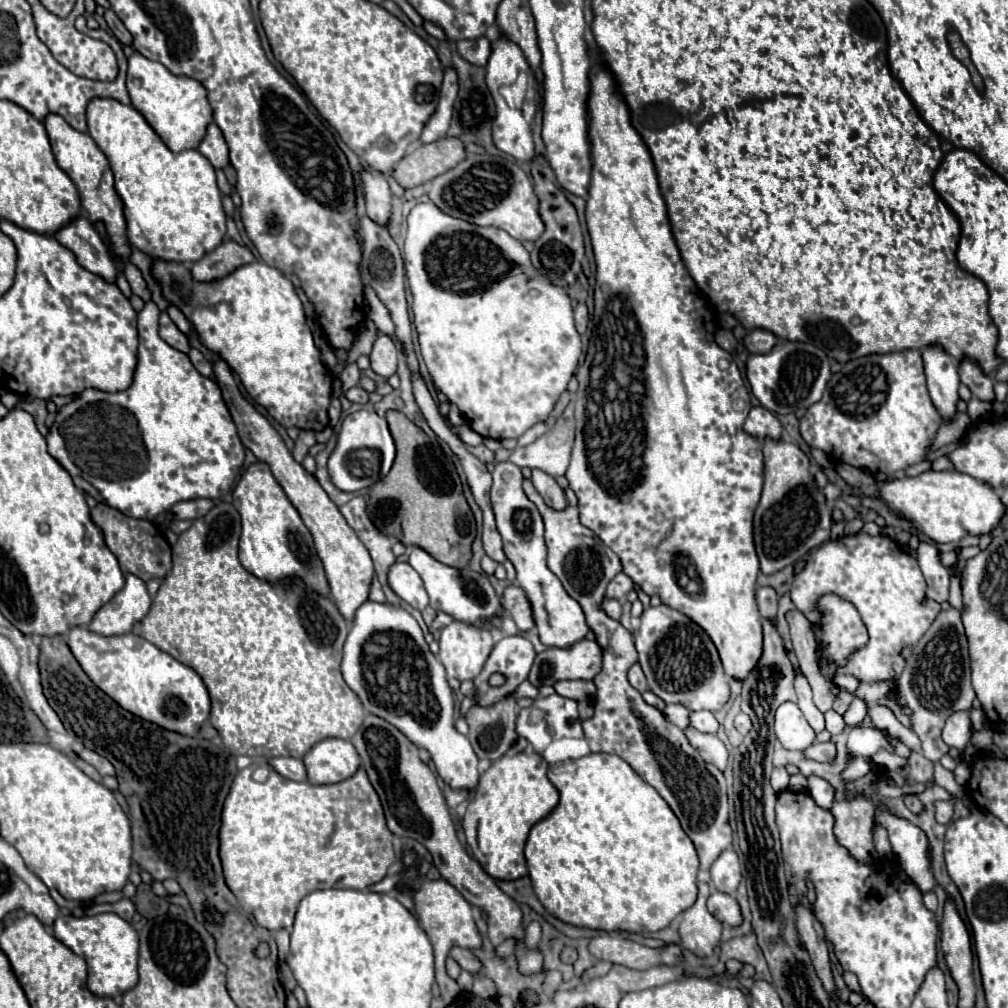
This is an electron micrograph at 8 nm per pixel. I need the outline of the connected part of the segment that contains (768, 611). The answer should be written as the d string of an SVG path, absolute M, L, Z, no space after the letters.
M758 587L756 589L756 599L758 599L758 607L760 607L762 617L776 625L776 611L778 611L776 591L772 587Z

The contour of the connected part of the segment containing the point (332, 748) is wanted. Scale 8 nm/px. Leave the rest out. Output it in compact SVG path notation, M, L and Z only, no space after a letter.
M324 739L304 757L310 783L340 783L360 769L358 753L346 739Z

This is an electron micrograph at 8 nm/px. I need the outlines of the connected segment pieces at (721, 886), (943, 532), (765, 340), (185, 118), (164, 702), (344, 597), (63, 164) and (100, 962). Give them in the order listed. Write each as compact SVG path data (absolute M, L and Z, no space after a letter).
M732 847L722 851L722 855L712 863L710 875L712 875L712 883L718 891L724 891L728 895L732 895L736 891L742 873L740 873L738 855Z
M926 471L918 477L902 477L894 481L884 481L880 483L880 499L890 505L890 509L910 521L916 521L924 535L932 539L934 543L958 543L966 535L986 535L1000 527L1004 515L1006 515L1006 505L1000 501L1000 497L994 493L994 489L970 475L958 473L958 471Z
M766 329L752 330L744 338L746 348L756 354L770 353L776 343L778 343L778 337Z
M138 51L128 57L128 73L126 73L126 89L132 101L132 107L138 109L148 125L158 133L164 145L178 153L184 149L196 149L206 135L208 123L212 123L212 111L206 97L206 89L202 83L190 77L172 75L162 63L150 61Z
M72 627L66 643L92 683L112 697L122 709L190 737L198 735L198 727L208 719L210 697L200 675L150 641L134 633L104 637L88 627Z
M222 359L216 361L214 375L218 379L218 385L222 389L222 395L226 399L228 409L230 409L230 415L236 423L236 429L238 429L238 435L240 435L242 443L256 455L256 459L264 461L270 467L276 481L282 485L284 493L288 495L292 505L298 509L302 521L312 531L318 557L322 559L322 565L326 569L326 577L328 577L328 583L330 583L330 589L332 589L334 603L338 605L340 613L350 621L354 617L354 611L358 609L358 603L364 603L368 599L368 589L370 589L372 575L374 575L374 565L370 563L370 553L366 551L364 543L358 539L354 529L346 523L346 519L342 517L338 507L328 499L328 495L320 487L320 483L306 469L302 469L300 463L296 463L292 459L290 451L286 449L286 445L284 445L282 437L276 433L276 429L266 421L264 415L260 415L242 397L236 381L232 377L230 367Z
M56 113L46 115L44 127L50 137L50 145L52 145L56 163L64 173L68 173L68 177L78 187L82 207L88 213L90 221L104 221L108 239L112 245L112 253L116 253L120 257L128 257L130 249L126 243L126 221L122 219L122 201L118 199L118 195L114 195L114 177L112 177L106 155L98 149L98 145L94 143L94 139L88 133L80 133L80 131L72 129L64 121L64 117L60 117Z
M116 913L94 917L58 917L54 935L88 963L88 989L96 997L120 997L138 983L138 933Z

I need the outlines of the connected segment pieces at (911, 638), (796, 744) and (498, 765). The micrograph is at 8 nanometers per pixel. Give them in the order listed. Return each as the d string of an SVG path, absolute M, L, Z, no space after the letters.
M858 533L822 543L822 595L832 593L850 601L868 629L868 643L852 651L844 665L836 665L836 673L854 675L860 683L888 681L892 689L886 699L898 703L896 687L906 659L940 611L940 603L924 601L924 591L926 581L918 561L884 535Z
M786 701L776 709L774 731L776 731L778 741L786 749L800 749L800 751L808 749L816 739L812 727L804 719L802 711L792 701Z
M536 753L500 757L480 775L478 785L470 793L462 827L474 859L490 877L514 881L528 873L524 859L528 831L558 805L558 797L556 787L546 777L546 763Z

